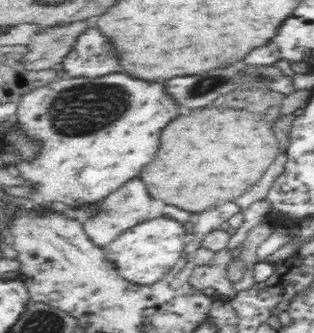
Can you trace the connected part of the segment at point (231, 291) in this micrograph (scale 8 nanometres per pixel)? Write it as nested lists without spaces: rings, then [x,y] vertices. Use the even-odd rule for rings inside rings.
[[[239,248],[237,250],[233,250],[233,252],[229,252],[228,249],[222,249],[221,251],[217,251],[215,253],[215,258],[213,258],[212,262],[207,265],[203,266],[195,266],[188,278],[188,283],[191,287],[193,287],[195,290],[202,291],[206,287],[213,287],[219,292],[219,282],[221,282],[221,286],[227,290],[227,292],[223,292],[223,294],[218,295],[224,295],[228,299],[232,299],[237,291],[233,288],[232,282],[228,279],[226,274],[226,266],[227,264],[233,259],[237,258],[239,255]]]

